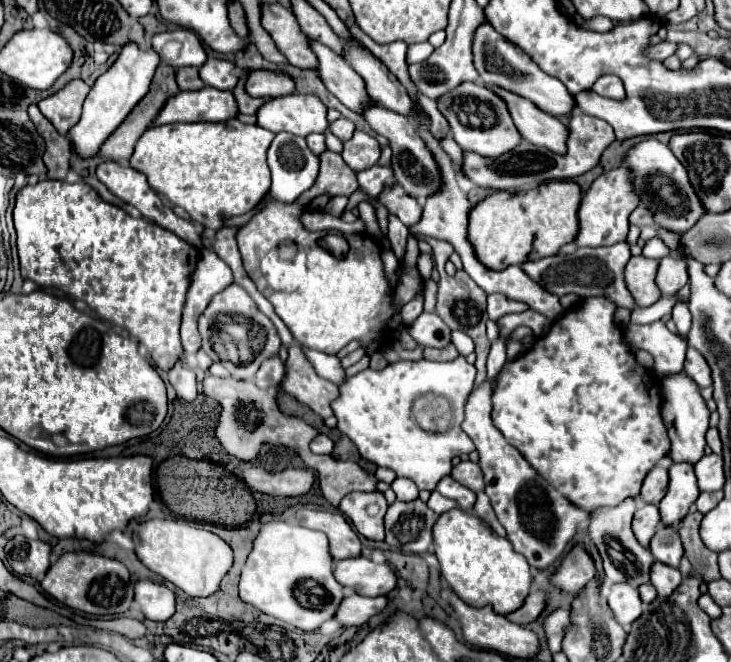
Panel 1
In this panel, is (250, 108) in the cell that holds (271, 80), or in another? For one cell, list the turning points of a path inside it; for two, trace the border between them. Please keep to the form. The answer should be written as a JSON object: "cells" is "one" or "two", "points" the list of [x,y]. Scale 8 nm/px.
{"cells":"two","points":[[251,70],[245,86],[247,92],[253,98],[270,98]]}

